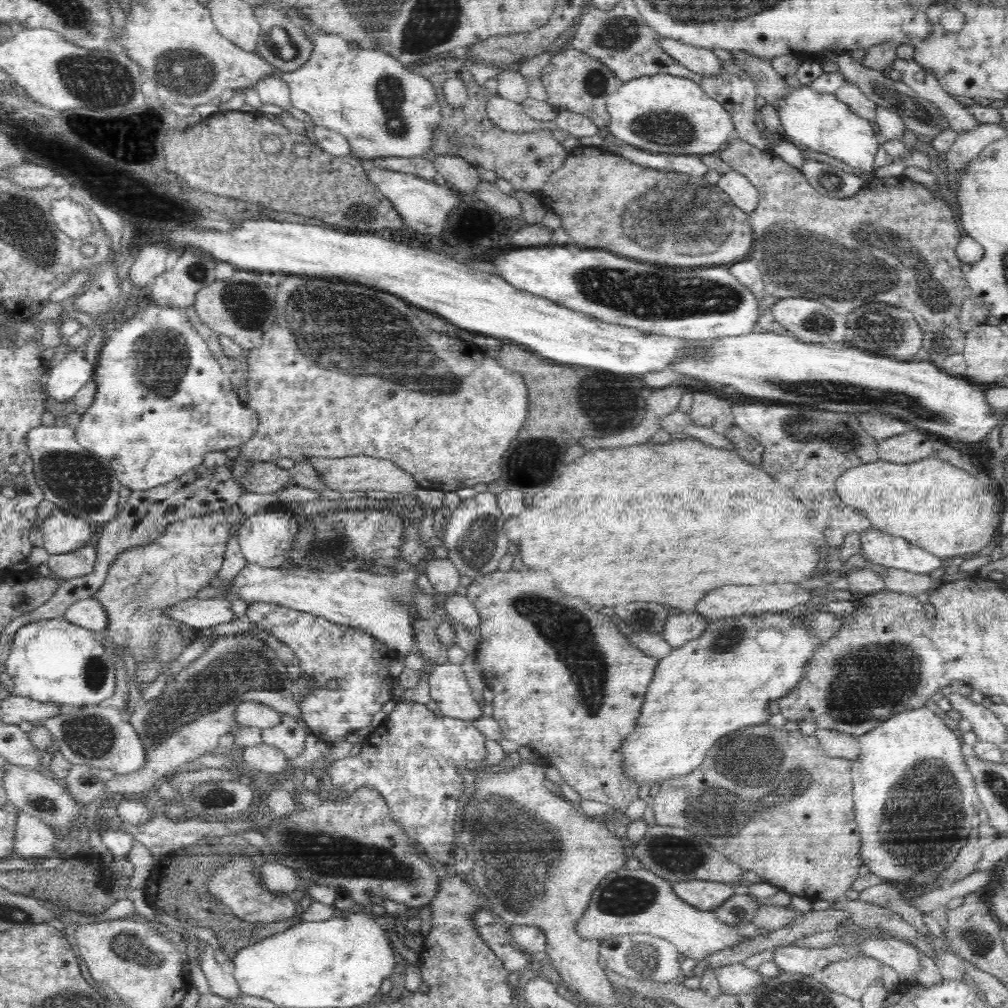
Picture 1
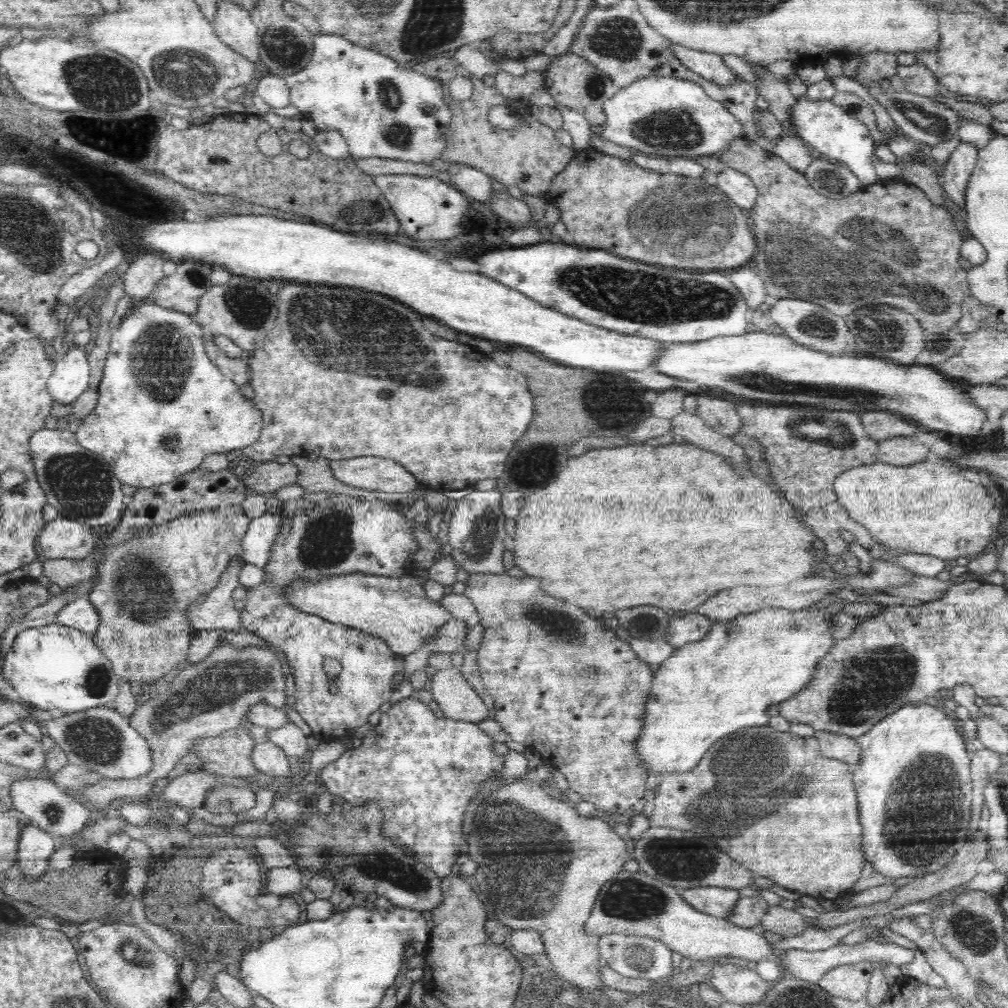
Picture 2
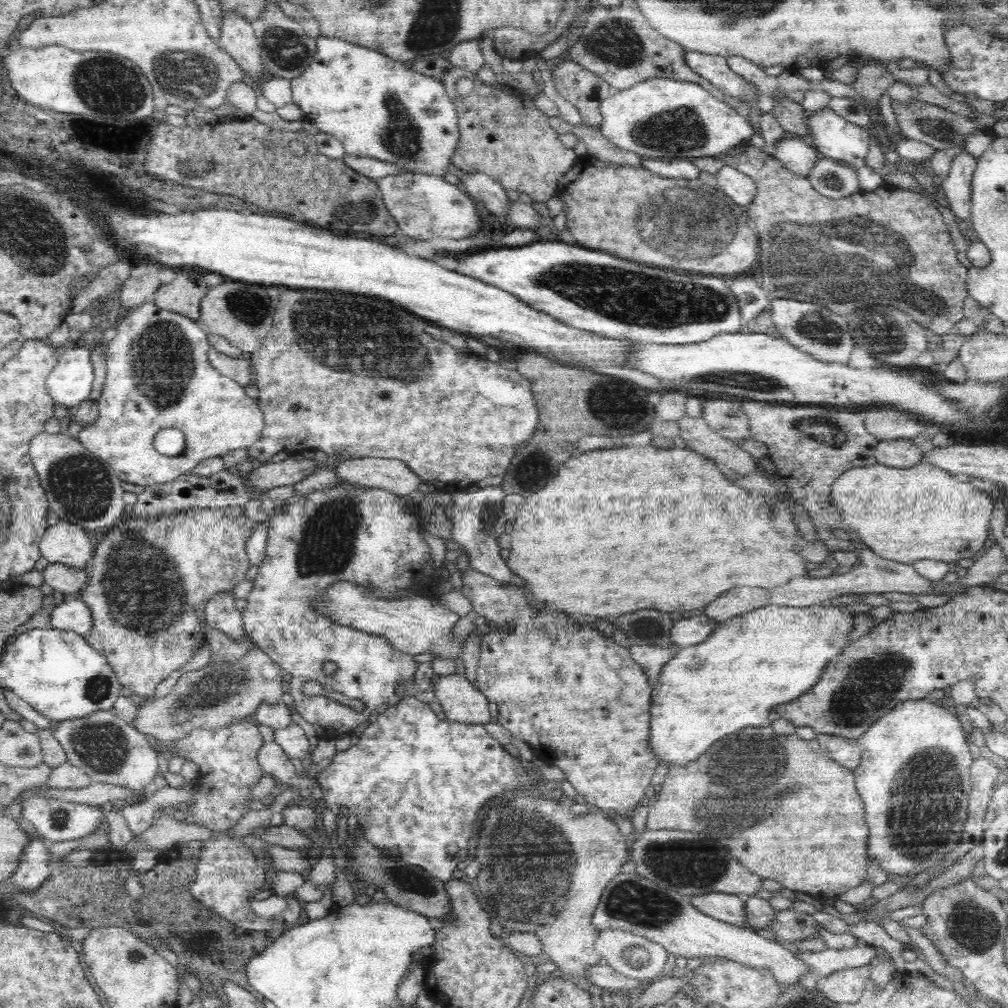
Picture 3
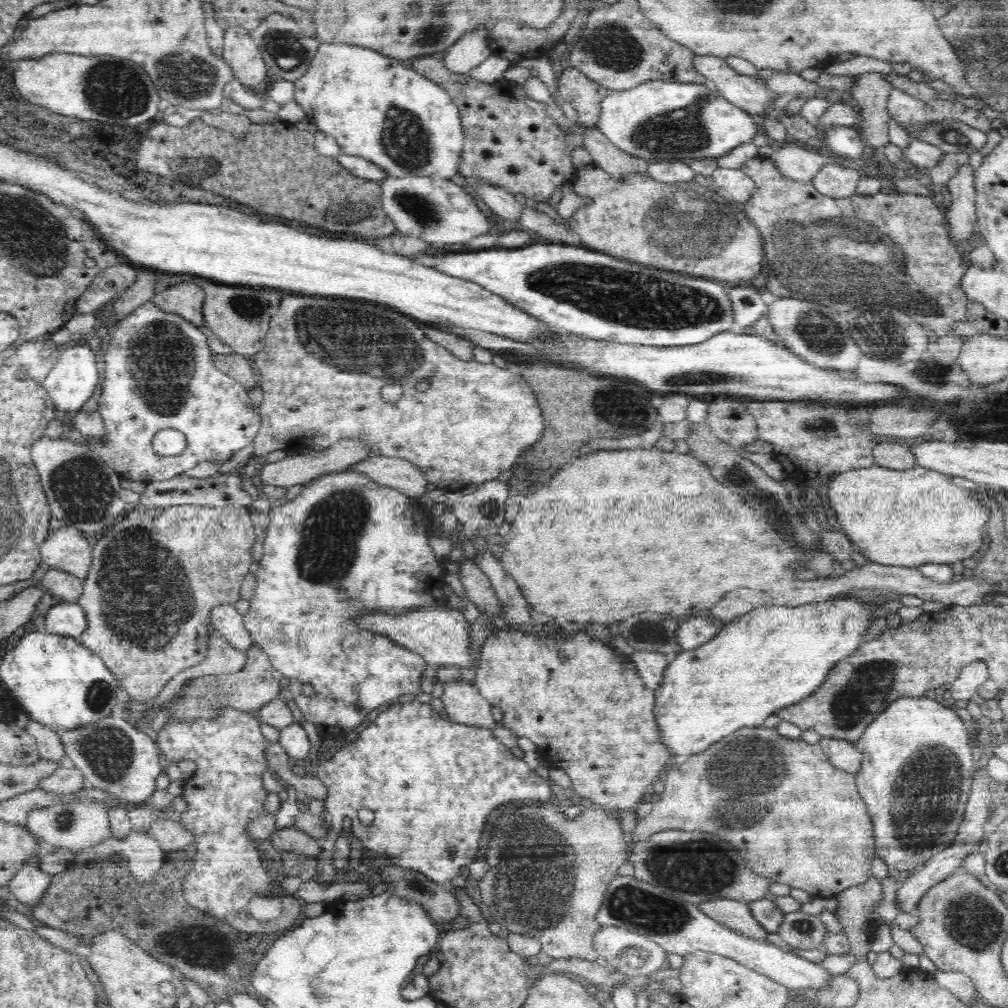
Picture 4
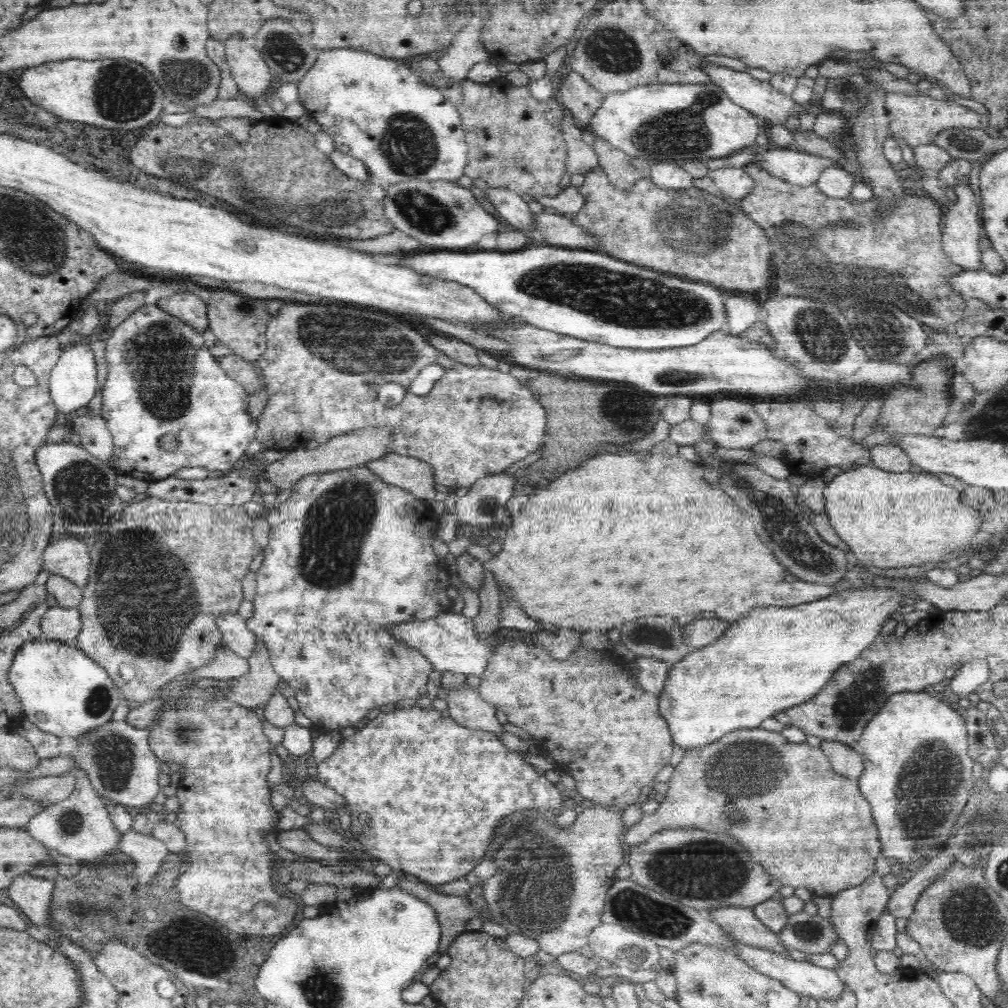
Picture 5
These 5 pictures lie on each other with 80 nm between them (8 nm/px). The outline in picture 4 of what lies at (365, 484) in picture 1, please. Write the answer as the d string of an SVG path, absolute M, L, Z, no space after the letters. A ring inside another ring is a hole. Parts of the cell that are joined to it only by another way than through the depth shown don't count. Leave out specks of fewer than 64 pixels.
M370 456L345 468L367 476L372 482L397 488L410 497L425 495L428 483L425 474L409 460L390 456Z

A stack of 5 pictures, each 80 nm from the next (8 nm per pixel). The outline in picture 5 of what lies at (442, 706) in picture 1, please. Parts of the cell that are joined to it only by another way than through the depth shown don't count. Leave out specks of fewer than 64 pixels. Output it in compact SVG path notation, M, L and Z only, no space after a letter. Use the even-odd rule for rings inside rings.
M462 687L449 691L445 715L469 729L501 733L502 724L497 719L497 709L482 699L478 690Z

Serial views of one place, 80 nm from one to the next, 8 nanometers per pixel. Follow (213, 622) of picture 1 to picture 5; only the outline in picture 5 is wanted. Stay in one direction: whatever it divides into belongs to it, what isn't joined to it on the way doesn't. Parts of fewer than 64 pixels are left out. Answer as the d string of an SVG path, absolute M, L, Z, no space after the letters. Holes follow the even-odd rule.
M237 612L218 615L215 620L218 631L223 634L223 644L236 656L248 660L258 644L256 635L247 627L246 619Z

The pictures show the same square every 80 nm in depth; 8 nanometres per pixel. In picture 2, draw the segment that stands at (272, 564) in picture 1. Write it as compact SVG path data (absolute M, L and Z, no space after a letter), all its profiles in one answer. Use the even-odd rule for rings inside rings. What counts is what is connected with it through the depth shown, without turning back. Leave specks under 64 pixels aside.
M266 513L251 519L241 540L243 558L248 564L262 567L270 562L274 540L280 536L284 516Z

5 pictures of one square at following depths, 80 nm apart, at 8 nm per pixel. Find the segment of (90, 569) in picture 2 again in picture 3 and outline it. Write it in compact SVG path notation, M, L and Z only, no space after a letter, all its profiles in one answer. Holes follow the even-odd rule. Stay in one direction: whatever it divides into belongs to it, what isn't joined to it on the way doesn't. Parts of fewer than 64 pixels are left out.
M60 563L46 564L41 574L44 582L52 586L53 590L67 594L67 598L72 598L73 593L78 596L88 581L86 570Z

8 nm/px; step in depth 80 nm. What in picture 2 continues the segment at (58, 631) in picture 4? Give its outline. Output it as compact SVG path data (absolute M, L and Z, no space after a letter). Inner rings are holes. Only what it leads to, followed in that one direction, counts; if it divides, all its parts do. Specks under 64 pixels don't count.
M82 597L68 602L56 614L56 623L78 629L86 635L92 635L100 626L100 615L88 598Z

